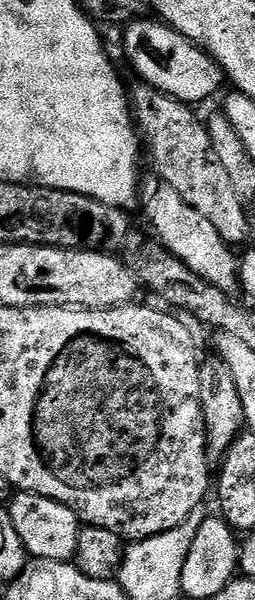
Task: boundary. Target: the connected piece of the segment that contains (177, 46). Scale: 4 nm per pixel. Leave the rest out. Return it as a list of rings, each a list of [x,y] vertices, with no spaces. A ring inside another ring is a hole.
[[[140,17],[126,27],[127,58],[146,85],[188,104],[203,102],[225,86],[223,69],[207,55],[207,51],[180,34],[175,27],[147,17]]]

